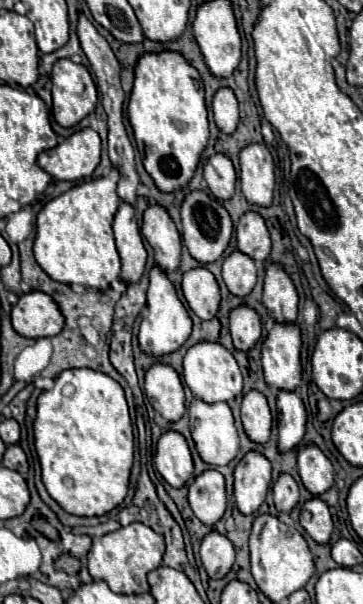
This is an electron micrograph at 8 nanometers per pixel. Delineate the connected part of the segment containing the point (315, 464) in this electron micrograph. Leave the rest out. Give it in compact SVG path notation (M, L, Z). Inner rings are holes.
M317 444L299 446L297 462L299 462L299 476L301 476L305 488L311 494L319 496L327 488L331 488L331 484L333 484L333 466Z

